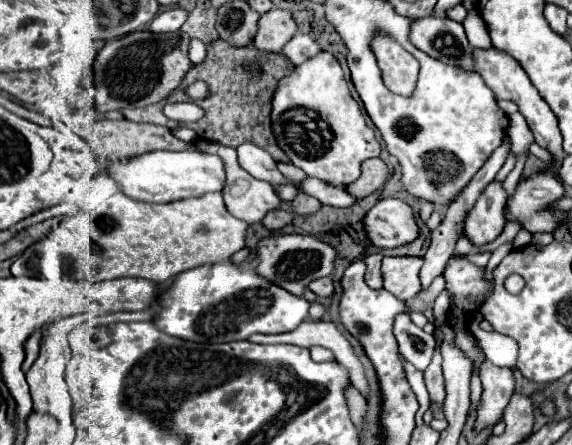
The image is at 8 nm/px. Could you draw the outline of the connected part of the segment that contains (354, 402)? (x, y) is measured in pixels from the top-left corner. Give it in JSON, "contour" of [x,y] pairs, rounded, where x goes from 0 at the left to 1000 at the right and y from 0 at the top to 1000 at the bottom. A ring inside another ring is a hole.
{"contour":[[[608,870],[605,874],[605,897],[608,897],[608,915],[612,915],[612,933],[619,955],[629,964],[636,955],[636,933],[640,933],[640,897],[626,883],[626,874]]]}

